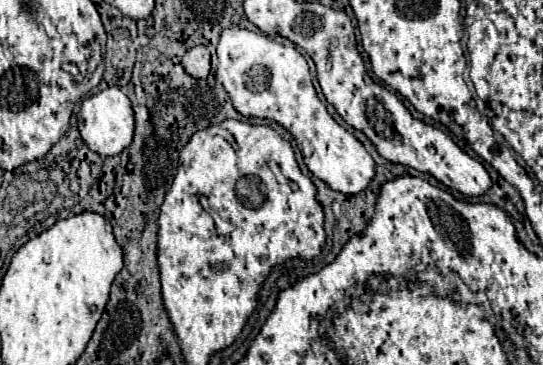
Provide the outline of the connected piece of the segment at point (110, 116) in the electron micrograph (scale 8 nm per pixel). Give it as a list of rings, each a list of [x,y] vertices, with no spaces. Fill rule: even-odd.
[[[108,87],[92,97],[86,97],[78,113],[78,131],[84,143],[94,153],[102,157],[118,155],[122,149],[126,149],[132,143],[134,135],[134,111],[130,107],[130,99],[118,87]]]

